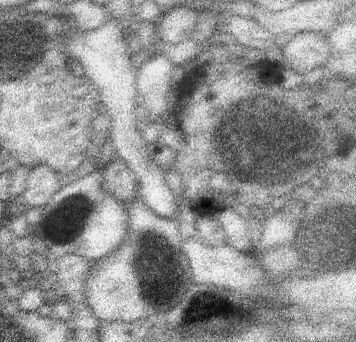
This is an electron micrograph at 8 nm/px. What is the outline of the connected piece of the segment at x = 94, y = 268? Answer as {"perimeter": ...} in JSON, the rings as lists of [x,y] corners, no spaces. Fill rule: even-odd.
{"perimeter":[[[141,197],[129,202],[125,210],[129,216],[127,238],[115,252],[92,264],[89,274],[85,276],[85,302],[98,321],[130,323],[137,319],[146,319],[151,314],[167,312],[173,308],[175,296],[183,294],[191,286],[189,264],[185,256],[181,256],[179,248],[187,229],[177,219],[157,216],[151,208],[145,206]]]}

